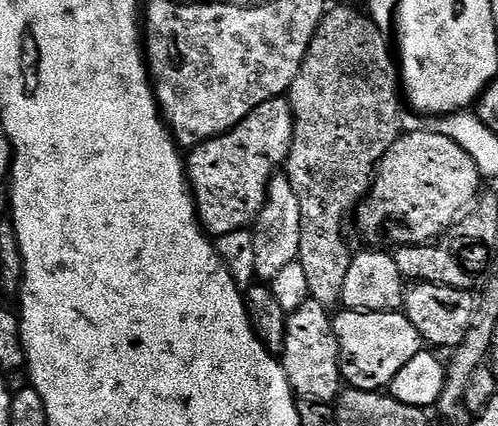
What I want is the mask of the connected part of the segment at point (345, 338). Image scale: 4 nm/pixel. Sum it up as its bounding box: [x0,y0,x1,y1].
[334,309,424,391]

